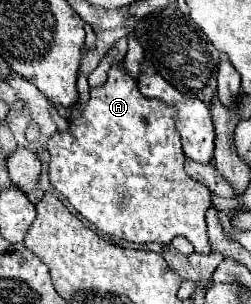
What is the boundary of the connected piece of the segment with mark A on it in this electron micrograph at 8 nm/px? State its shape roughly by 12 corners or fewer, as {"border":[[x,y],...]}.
{"border":[[123,62],[48,141],[98,231],[210,253],[173,107]]}

